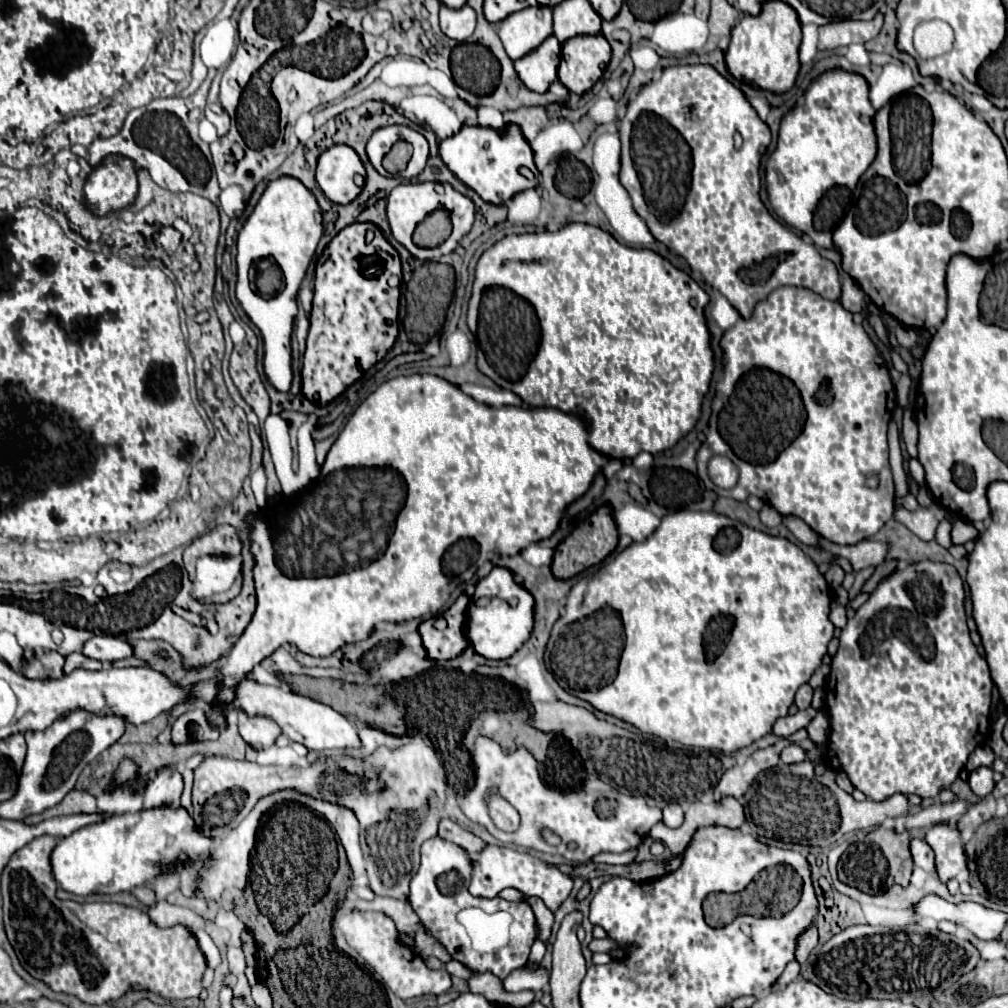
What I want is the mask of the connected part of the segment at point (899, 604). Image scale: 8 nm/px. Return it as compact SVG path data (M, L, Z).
M925 560L913 564L911 574L887 576L841 630L841 646L823 688L831 720L825 762L847 772L853 786L871 800L881 802L897 792L937 796L955 782L977 744L987 740L993 680L985 658L971 642L963 600L965 590L957 570Z

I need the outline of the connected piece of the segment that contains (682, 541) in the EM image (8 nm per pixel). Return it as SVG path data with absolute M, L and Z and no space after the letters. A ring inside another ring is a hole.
M679 510L679 514L663 516L659 528L647 540L633 542L623 552L615 555L610 562L603 564L595 574L587 575L572 587L567 596L568 600L566 602L568 603L566 603L565 612L555 622L553 632L550 633L544 660L547 667L550 666L549 660L553 660L553 668L551 670L553 670L553 674L557 678L567 678L565 688L573 688L575 680L577 680L577 688L579 686L581 688L587 686L587 690L577 689L573 691L578 698L591 702L601 712L613 714L615 718L621 718L621 720L633 724L643 734L653 734L653 736L659 736L663 740L677 740L677 742L681 742L685 746L697 746L697 748L705 748L705 750L721 750L725 754L733 754L735 750L739 750L743 746L749 746L751 742L755 742L755 740L763 738L765 734L769 734L771 728L773 728L773 722L779 716L787 716L787 710L793 704L797 688L801 684L809 682L811 674L821 666L821 660L823 660L823 656L827 652L827 644L829 644L829 640L833 638L833 632L835 632L835 626L829 620L829 612L831 612L829 584L827 584L827 592L825 592L825 584L827 584L825 576L819 572L817 564L799 546L795 546L787 538L769 536L769 534L765 534L761 530L749 528L743 522L731 520L731 518L727 518L723 514L717 514L717 512ZM595 610L597 612L607 612L607 616L603 616L603 622L597 620L599 614ZM589 614L591 614L591 618L581 622L581 630L575 634L575 638L559 640L561 644L555 646L556 641L570 624L579 621L581 618L588 617ZM717 616L733 616L733 628L729 632L729 638L725 642L723 652L713 662L707 662L705 660L705 648L703 648L703 632L709 626L709 622L713 622L713 618L717 618ZM554 647L559 652L555 656L551 656L550 653L553 653Z

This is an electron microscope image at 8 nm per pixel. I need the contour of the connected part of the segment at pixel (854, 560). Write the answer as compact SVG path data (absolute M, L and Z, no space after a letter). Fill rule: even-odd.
M822 537L819 539L820 545L829 552L835 552L837 556L847 558L853 564L853 570L859 572L867 566L879 566L879 562L885 560L889 552L887 542L877 542L877 540L863 540L855 546L837 546Z

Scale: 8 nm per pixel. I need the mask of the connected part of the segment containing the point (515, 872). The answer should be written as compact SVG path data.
M487 844L473 860L469 892L471 892L471 896L479 896L479 898L495 898L505 888L515 888L525 896L537 896L545 902L545 906L551 912L557 912L557 908L565 902L565 898L573 890L573 876L561 872L557 866L541 862L539 858L535 858L531 854Z

